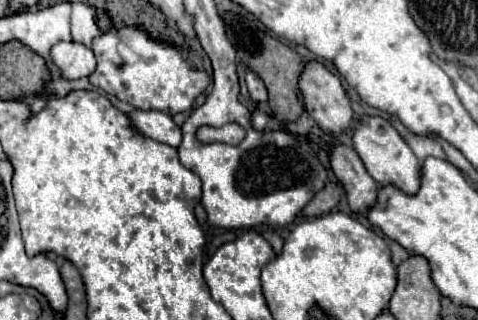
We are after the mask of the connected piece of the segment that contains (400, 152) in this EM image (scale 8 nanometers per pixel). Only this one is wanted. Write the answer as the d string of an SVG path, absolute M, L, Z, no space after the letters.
M370 115L362 117L354 127L352 141L354 141L354 149L360 155L366 171L380 187L394 185L396 189L400 189L406 195L418 193L422 165L416 159L416 155L412 153L412 149L406 145L406 141L398 135L398 131L388 121L384 121L382 117L370 117Z

